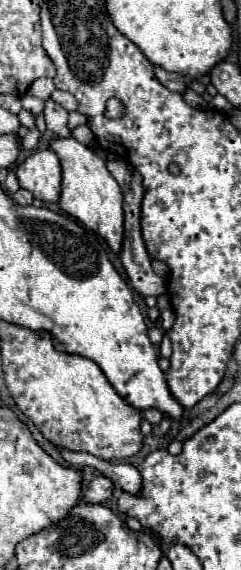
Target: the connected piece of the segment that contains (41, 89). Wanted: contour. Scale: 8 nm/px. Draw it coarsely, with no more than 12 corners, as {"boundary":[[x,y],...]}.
{"boundary":[[41,78],[29,86],[27,94],[47,100],[55,90],[51,78]]}

